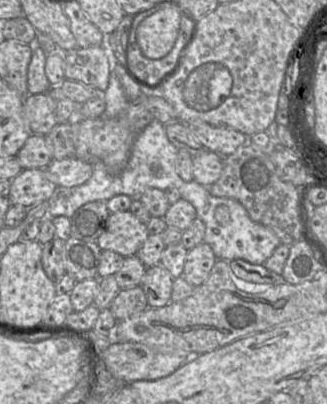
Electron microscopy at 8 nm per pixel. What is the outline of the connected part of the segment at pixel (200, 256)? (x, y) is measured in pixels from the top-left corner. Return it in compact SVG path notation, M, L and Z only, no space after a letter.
M202 242L188 250L182 277L193 287L198 287L206 281L216 260L211 247Z

